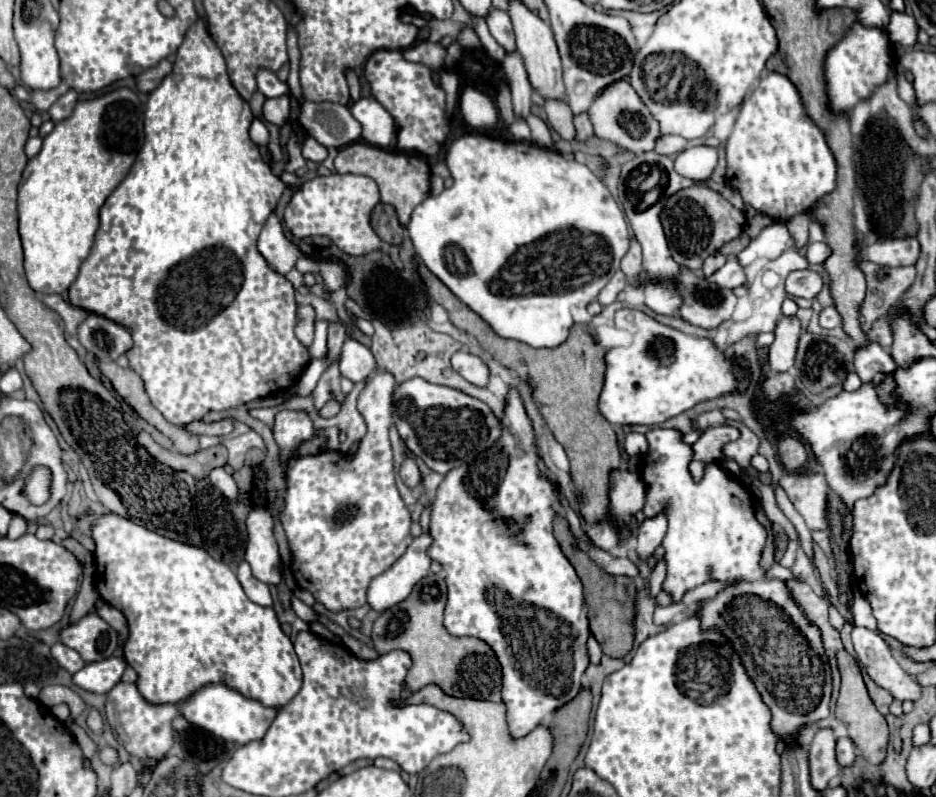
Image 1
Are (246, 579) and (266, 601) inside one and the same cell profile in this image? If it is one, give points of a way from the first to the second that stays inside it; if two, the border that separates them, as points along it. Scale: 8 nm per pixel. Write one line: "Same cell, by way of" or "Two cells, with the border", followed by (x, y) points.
Same cell, by way of (252, 591)

